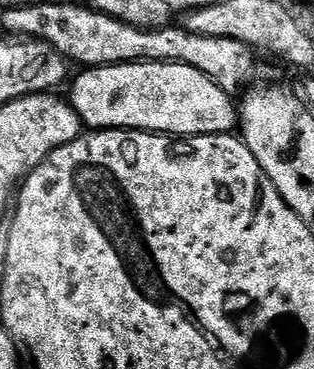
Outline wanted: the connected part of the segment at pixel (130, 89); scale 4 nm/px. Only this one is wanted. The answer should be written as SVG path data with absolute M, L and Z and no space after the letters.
M141 62L139 64L111 64L109 68L89 68L81 71L81 73L81 76L78 77L76 81L74 81L75 79L71 81L71 84L73 84L72 96L70 95L70 103L72 105L72 109L80 115L81 121L83 121L89 129L139 130L142 132L167 134L173 138L187 138L190 136L218 136L221 134L228 134L237 127L238 108L234 103L233 97L226 95L218 86L214 86L214 82L210 82L210 78L206 74L202 74L190 66L182 66L181 64L149 64L147 62Z

